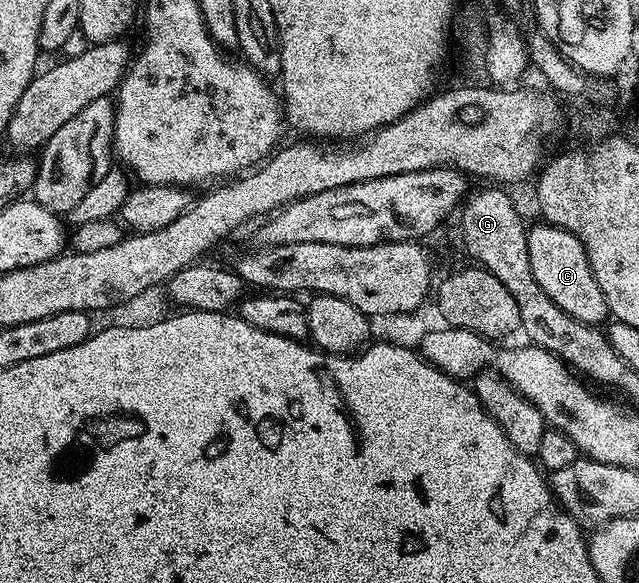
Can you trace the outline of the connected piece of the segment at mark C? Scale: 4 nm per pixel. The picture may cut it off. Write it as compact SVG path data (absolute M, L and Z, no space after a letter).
M547 224L539 225L534 228L532 226L527 231L530 267L533 269L534 279L538 280L542 291L550 296L554 304L575 320L590 326L603 323L609 317L606 296L602 296L598 280L594 280L594 272L590 268L590 260L586 256L584 245L562 228Z

